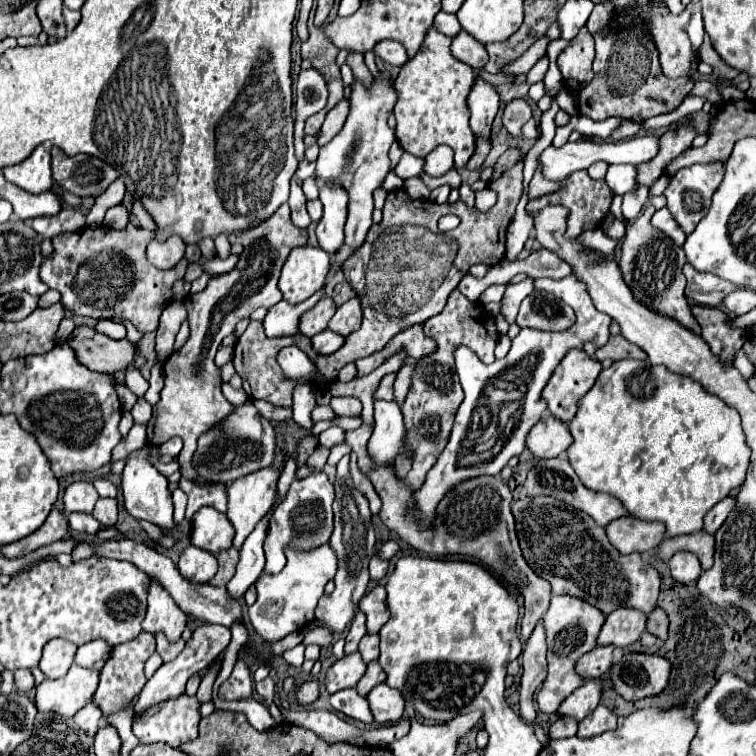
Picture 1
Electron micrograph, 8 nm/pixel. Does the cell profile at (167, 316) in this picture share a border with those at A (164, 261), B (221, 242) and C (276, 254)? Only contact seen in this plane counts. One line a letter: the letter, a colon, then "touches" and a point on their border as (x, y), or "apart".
A: apart
B: apart
C: touches (186, 310)

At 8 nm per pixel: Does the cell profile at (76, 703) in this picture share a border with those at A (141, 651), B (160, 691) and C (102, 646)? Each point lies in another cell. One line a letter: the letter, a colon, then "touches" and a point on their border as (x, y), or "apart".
A: touches (97, 685)
B: apart
C: touches (87, 667)

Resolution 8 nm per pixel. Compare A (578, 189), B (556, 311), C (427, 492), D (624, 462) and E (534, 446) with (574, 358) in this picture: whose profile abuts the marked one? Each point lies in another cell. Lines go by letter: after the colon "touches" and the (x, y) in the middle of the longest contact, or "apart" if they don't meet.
A: apart
B: apart
C: touches (551, 376)
D: touches (584, 395)
E: touches (557, 417)

